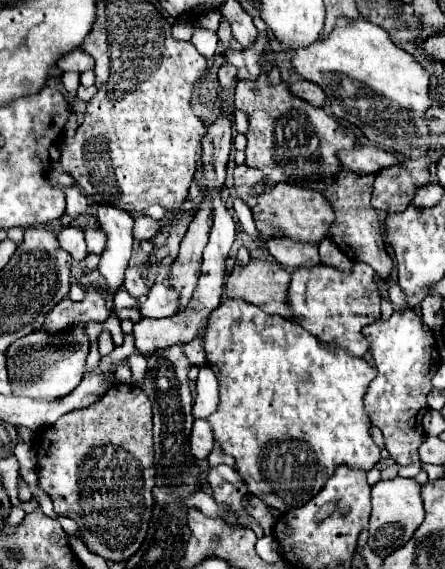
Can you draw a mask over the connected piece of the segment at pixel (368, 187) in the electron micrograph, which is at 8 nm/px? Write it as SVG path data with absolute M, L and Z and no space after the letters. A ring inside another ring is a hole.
M344 170L336 174L332 186L324 190L326 200L332 204L336 212L336 220L328 228L328 238L352 260L352 262L366 262L370 264L378 276L388 278L392 272L392 260L386 252L382 228L376 210L370 204L370 194L372 194L372 184L374 184L374 174L346 174Z

